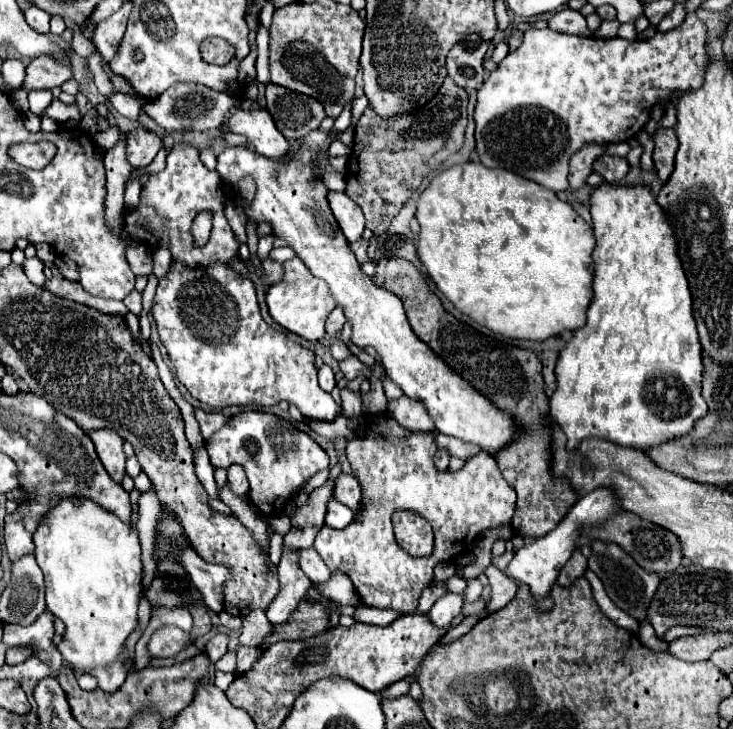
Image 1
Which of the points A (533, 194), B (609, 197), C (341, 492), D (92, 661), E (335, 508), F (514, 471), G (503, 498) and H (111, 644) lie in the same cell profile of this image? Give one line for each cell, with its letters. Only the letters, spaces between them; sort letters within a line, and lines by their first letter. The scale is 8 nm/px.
A
B
C
D H
E
F
G

